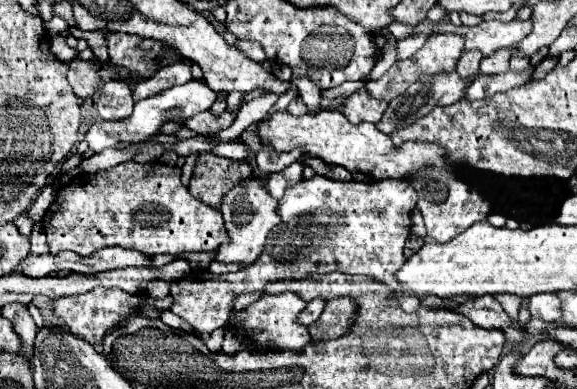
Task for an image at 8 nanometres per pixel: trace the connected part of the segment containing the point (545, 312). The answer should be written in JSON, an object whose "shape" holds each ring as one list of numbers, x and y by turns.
{"shape":[[557,292,537,294,529,298,529,310,533,316,541,316,543,320,559,322,561,320,561,300]]}

